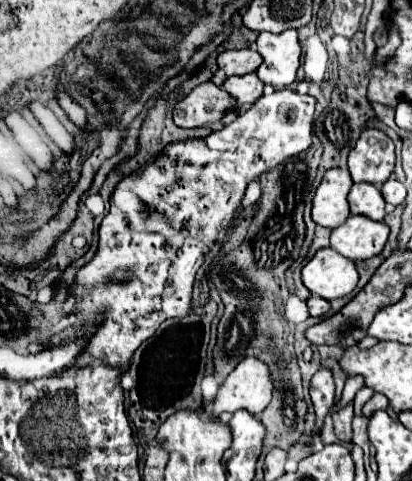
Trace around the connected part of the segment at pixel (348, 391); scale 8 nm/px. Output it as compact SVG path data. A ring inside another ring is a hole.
M361 375L349 377L345 381L341 401L337 403L335 410L342 409L345 405L351 403L358 390L364 386L364 378Z

